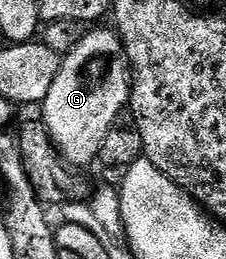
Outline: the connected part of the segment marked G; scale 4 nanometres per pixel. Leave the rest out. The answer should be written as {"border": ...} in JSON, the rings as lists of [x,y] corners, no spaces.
{"border":[[[103,27],[84,32],[81,42],[77,43],[73,51],[62,56],[57,78],[49,89],[49,95],[41,103],[41,120],[49,131],[50,138],[67,164],[77,169],[85,168],[83,166],[98,158],[108,131],[120,118],[122,109],[124,112],[125,106],[130,102],[130,65],[123,43],[112,28],[99,28]]]}

